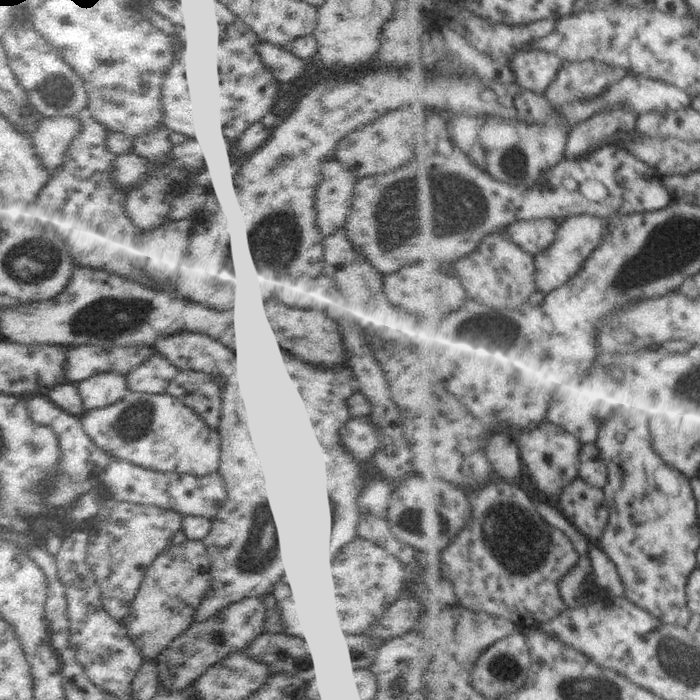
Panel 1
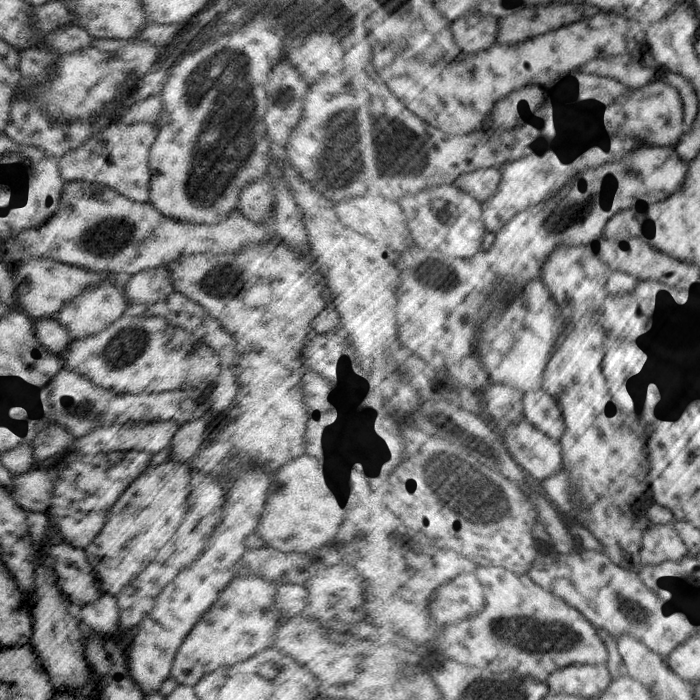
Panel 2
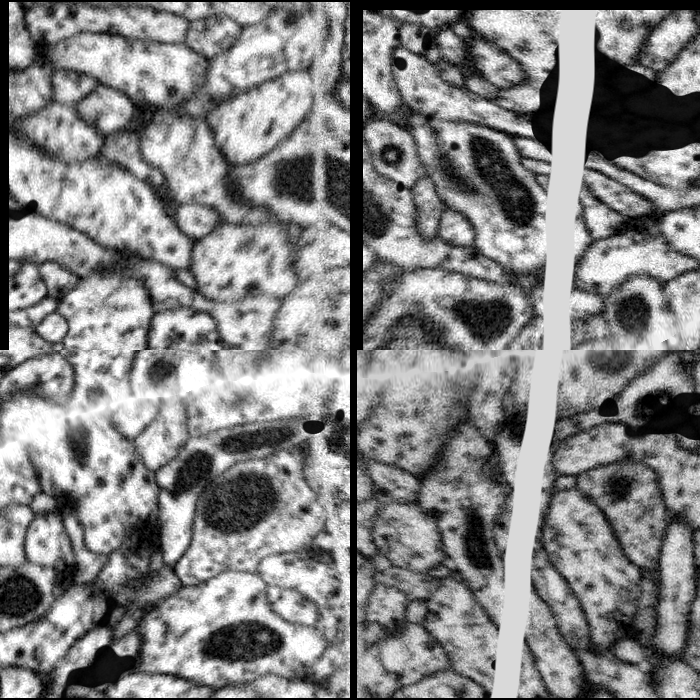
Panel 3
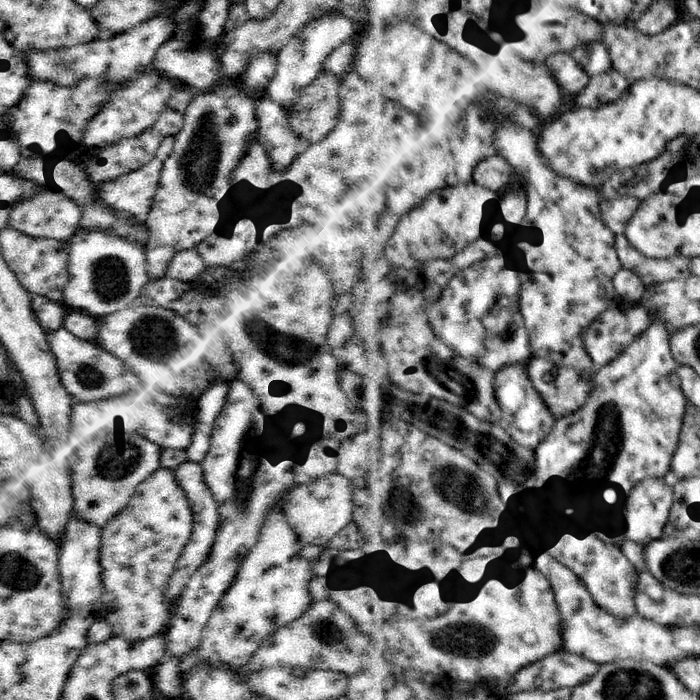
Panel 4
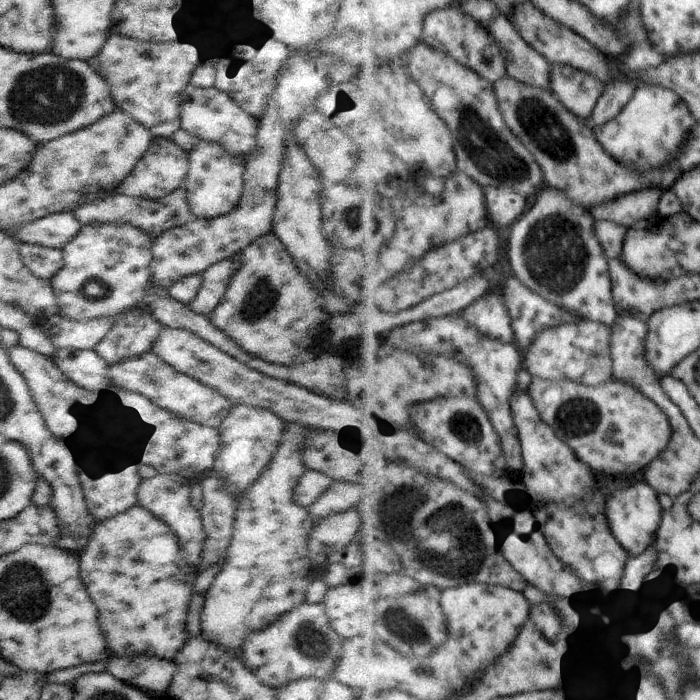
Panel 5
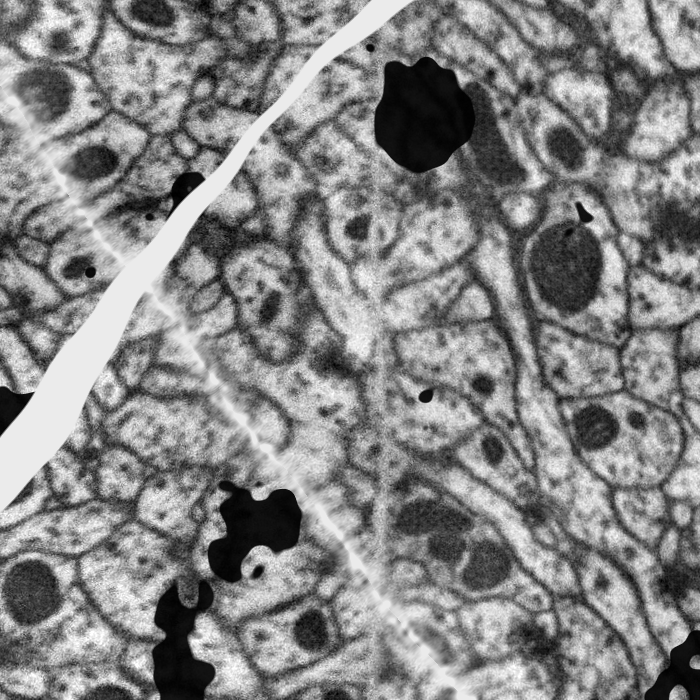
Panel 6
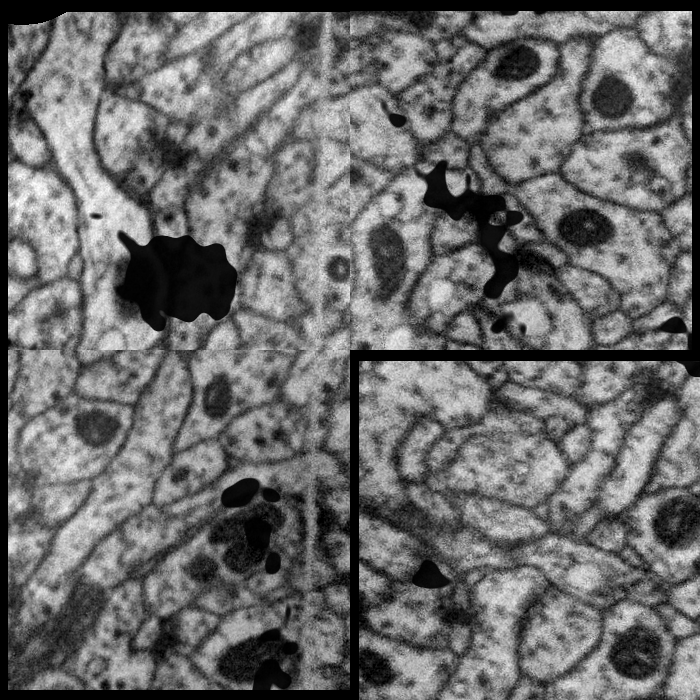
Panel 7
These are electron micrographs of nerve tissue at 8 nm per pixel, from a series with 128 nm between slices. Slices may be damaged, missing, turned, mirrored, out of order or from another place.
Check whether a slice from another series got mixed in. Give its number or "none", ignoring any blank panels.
none

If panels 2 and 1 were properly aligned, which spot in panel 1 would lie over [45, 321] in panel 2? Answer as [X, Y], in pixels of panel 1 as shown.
[67, 391]

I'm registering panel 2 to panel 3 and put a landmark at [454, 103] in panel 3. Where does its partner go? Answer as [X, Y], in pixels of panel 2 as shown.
[213, 36]

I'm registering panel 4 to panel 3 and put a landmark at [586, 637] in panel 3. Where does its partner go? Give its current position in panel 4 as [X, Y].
[147, 611]

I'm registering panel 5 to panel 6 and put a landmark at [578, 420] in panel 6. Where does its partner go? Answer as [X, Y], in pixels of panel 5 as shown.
[564, 405]

